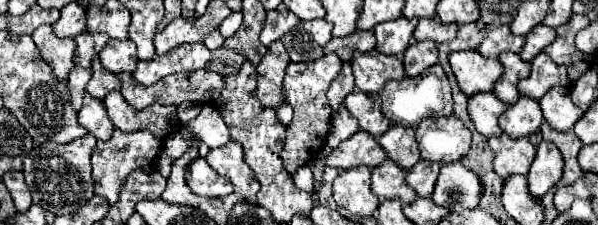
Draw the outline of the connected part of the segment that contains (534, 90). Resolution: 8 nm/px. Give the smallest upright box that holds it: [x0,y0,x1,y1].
[522,52,568,100]

